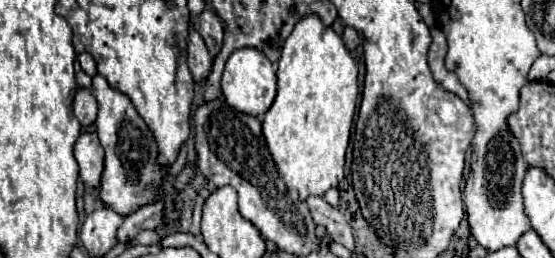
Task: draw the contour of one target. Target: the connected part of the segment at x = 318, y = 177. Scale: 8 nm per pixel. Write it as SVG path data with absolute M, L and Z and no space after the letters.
M304 16L286 38L282 56L278 60L278 94L270 110L264 114L262 132L270 154L278 164L280 176L288 188L298 190L300 200L306 196L324 196L332 186L344 178L346 148L350 144L350 130L359 96L358 64L344 46L342 38L332 26L324 26L320 16Z

